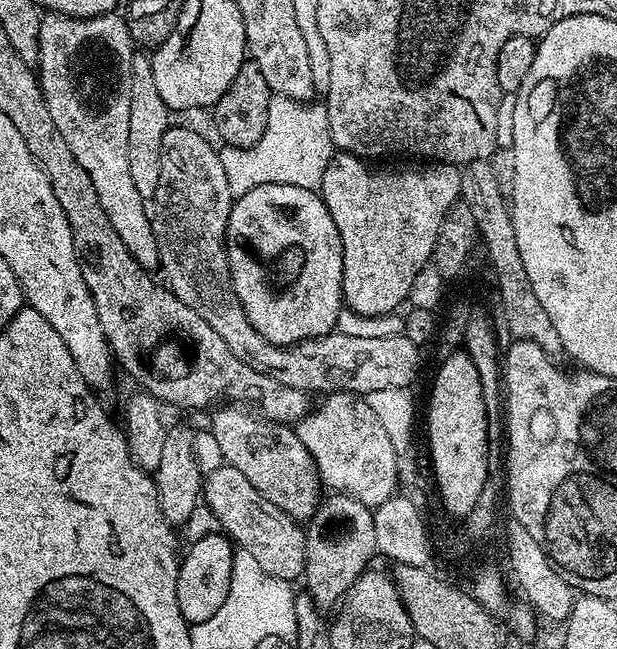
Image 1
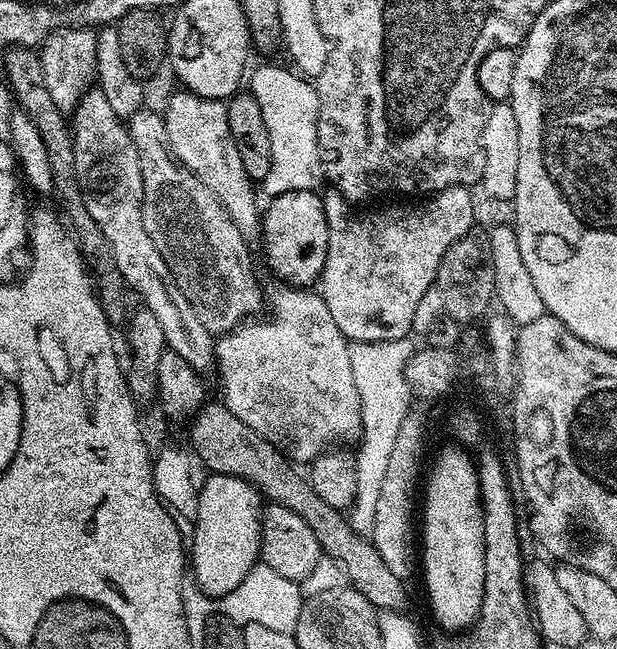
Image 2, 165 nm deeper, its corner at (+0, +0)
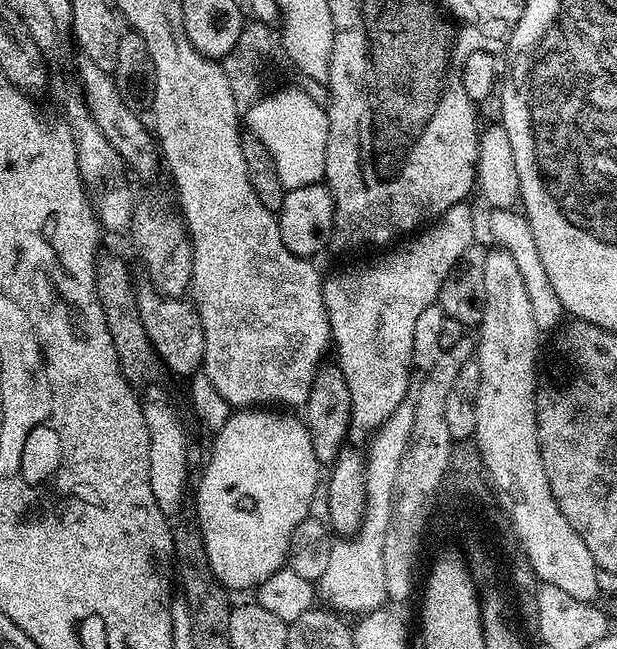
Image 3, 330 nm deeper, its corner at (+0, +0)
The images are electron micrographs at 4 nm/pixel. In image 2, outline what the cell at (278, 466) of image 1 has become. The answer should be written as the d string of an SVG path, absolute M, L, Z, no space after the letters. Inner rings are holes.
M92 86L76 105L70 127L82 202L86 210L90 210L90 218L98 222L98 230L106 234L112 263L124 277L125 285L140 295L139 303L158 318L167 349L182 354L197 370L211 369L214 333L206 330L202 318L194 314L194 306L190 306L186 294L178 290L178 282L174 282L166 258L158 254L158 246L154 246L150 234L146 234L146 225L142 222L142 166L127 123L110 107L110 102L106 102L106 94Z

